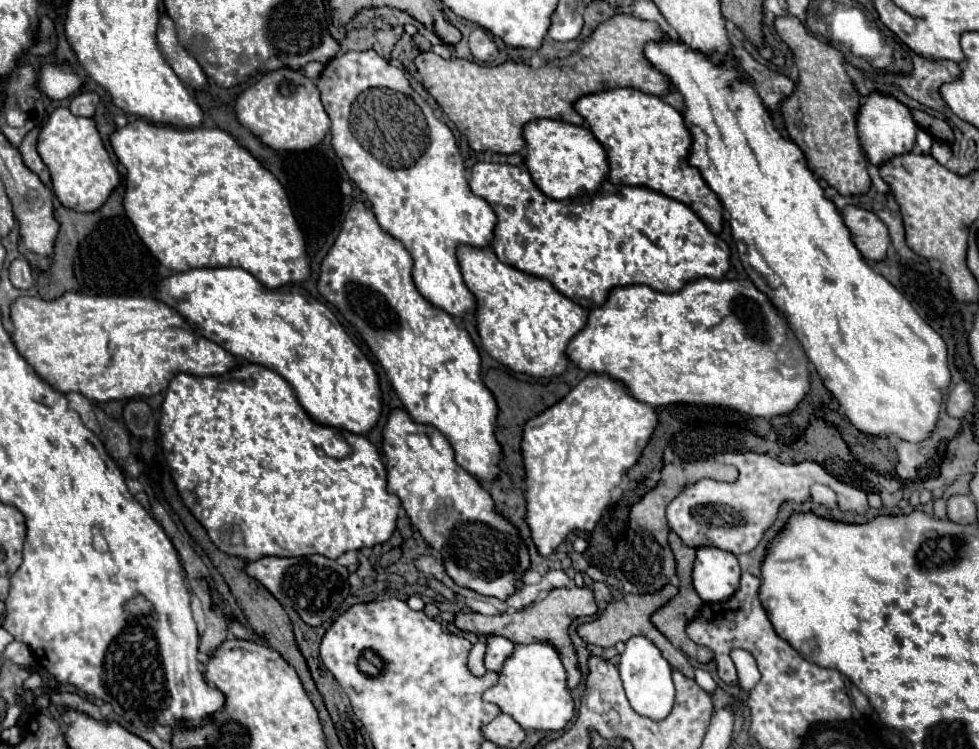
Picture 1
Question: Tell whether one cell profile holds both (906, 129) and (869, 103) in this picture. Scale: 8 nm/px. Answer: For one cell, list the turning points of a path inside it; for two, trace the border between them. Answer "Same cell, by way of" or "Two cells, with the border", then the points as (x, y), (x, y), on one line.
Same cell, by way of (891, 123)

